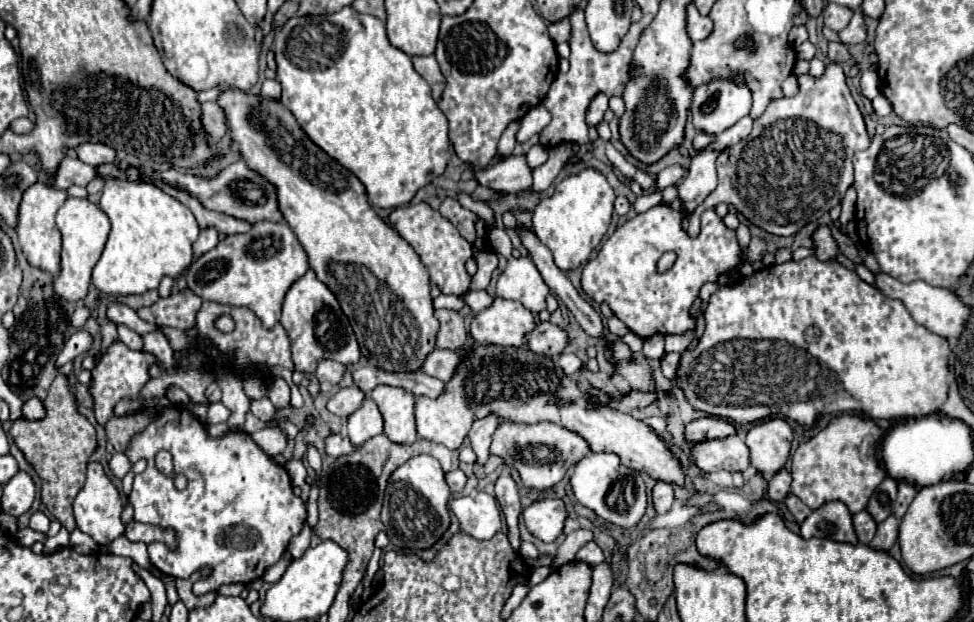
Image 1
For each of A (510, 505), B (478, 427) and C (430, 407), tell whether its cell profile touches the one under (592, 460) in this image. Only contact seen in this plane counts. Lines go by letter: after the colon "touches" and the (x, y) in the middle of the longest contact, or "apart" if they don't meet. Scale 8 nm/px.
A: apart
B: apart
C: touches (618, 459)

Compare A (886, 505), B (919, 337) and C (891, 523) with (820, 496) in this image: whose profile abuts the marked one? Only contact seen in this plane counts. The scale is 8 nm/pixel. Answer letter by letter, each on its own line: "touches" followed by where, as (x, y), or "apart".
A: touches (873, 491)
B: touches (854, 413)
C: apart

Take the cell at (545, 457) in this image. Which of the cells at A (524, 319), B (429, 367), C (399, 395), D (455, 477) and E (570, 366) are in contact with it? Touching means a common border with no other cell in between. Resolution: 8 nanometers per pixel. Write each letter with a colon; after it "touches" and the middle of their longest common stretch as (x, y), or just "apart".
A: apart
B: apart
C: apart
D: apart
E: apart

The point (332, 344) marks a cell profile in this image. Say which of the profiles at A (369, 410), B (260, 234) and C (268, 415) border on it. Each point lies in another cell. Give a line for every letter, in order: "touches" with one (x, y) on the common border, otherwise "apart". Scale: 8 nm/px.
A: apart
B: touches (286, 291)
C: apart

